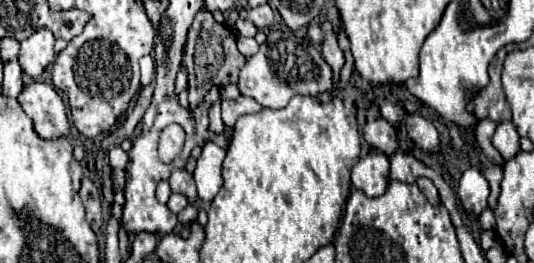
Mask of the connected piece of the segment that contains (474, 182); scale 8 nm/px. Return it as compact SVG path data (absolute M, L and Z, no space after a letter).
M469 167L457 189L457 197L461 201L461 207L465 213L479 217L481 211L487 207L487 197L489 197L489 183L483 177L483 173L477 167Z

